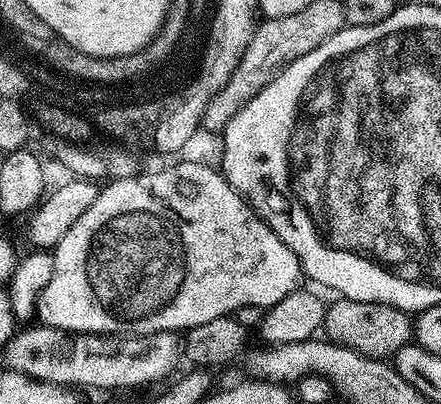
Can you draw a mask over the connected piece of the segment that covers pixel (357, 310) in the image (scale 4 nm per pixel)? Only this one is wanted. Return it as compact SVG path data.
M338 297L326 305L324 333L335 345L343 345L365 357L393 358L400 347L411 344L416 337L416 325L411 314L384 303L360 303L360 299Z

